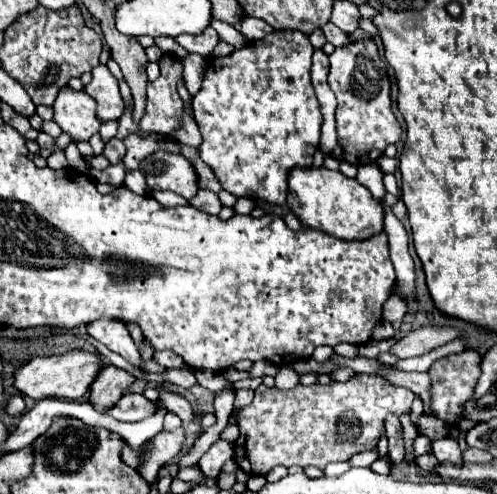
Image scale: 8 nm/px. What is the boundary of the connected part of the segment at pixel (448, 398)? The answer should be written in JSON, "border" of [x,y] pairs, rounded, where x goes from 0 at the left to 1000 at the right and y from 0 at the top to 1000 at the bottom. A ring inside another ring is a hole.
{"border":[[[932,711],[920,719],[899,719],[875,731],[863,747],[867,759],[867,828],[875,844],[895,852],[899,860],[920,860],[928,852],[928,820],[952,804],[952,779],[968,755],[968,723],[956,711]]]}

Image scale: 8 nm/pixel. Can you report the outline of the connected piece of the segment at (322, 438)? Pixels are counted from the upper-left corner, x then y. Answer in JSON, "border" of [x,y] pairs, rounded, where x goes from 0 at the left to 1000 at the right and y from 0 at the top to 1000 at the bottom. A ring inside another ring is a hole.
{"border":[[[714,755],[698,775],[662,775],[662,779],[598,779],[581,791],[565,791],[557,783],[525,779],[513,791],[505,820],[489,824],[477,836],[485,881],[473,893],[473,933],[485,949],[505,962],[537,962],[553,941],[634,941],[654,949],[670,933],[702,933],[714,917],[755,909],[763,889],[775,877],[775,844],[783,836],[807,844],[811,836],[827,832],[835,800],[815,787],[783,775],[767,759],[755,755]]]}

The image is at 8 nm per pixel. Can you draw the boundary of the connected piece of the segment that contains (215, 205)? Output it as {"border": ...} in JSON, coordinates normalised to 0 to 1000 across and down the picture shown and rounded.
{"border":[[[408,383],[388,403],[380,403],[380,415],[388,415],[392,423],[404,423],[404,427],[416,427],[425,435],[437,435],[445,427],[445,411],[441,411],[437,395],[425,387],[408,387]]]}

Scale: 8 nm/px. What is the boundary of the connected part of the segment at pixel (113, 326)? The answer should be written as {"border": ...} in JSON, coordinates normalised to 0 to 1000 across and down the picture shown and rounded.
{"border":[[[195,646],[195,650],[183,650],[179,658],[171,658],[171,666],[183,682],[191,682],[207,698],[215,698],[223,711],[252,723],[264,739],[280,739],[284,719],[276,711],[276,698],[268,694],[252,654],[227,650],[227,646]]]}

